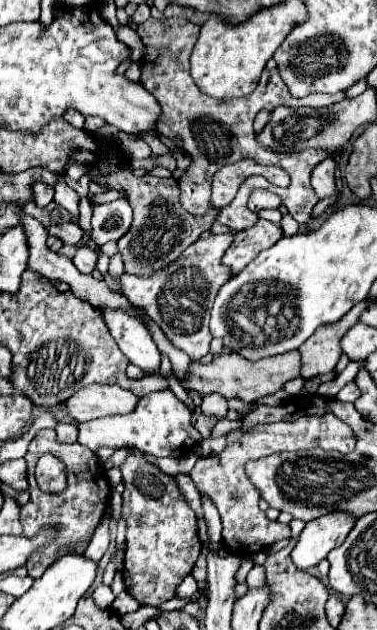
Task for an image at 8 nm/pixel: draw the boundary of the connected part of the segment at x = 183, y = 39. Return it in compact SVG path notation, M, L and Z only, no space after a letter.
M150 18L138 26L138 34L140 34L142 42L146 44L144 54L156 54L156 58L142 62L142 78L140 78L140 84L148 92L154 94L154 98L158 100L158 104L162 108L162 114L156 122L156 132L160 136L174 140L180 150L184 150L192 156L192 166L178 180L180 190L182 190L182 196L180 196L182 206L190 214L204 216L212 208L210 186L212 186L214 172L218 172L222 166L232 164L236 160L252 158L258 164L274 164L274 166L284 168L292 180L288 190L270 184L264 177L249 177L239 188L234 200L228 206L220 208L220 214L216 220L224 226L230 226L234 232L248 230L250 226L254 226L256 214L248 210L247 202L256 188L263 188L280 196L282 204L288 208L290 216L298 224L306 224L310 220L310 212L312 212L314 204L318 202L318 198L314 196L314 192L310 188L310 174L312 174L314 166L318 166L318 162L322 162L324 158L334 158L334 154L328 150L312 150L312 148L306 148L300 152L290 152L290 154L272 152L266 146L262 146L256 140L256 136L250 136L250 132L254 130L252 124L260 110L272 112L278 106L290 106L290 108L294 108L294 106L312 106L312 108L330 106L334 102L340 102L344 98L344 92L336 92L336 94L318 92L318 94L310 94L300 100L292 98L287 86L284 86L278 70L274 68L274 70L264 70L256 90L240 100L210 98L198 90L198 86L194 84L194 80L190 76L190 54L198 40L198 32L200 32L200 26L196 26L184 18L164 18L164 20Z

